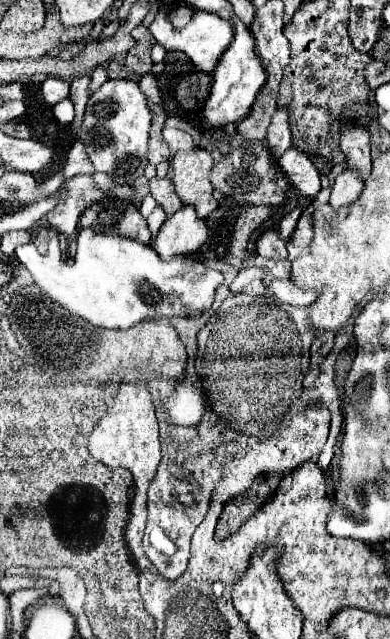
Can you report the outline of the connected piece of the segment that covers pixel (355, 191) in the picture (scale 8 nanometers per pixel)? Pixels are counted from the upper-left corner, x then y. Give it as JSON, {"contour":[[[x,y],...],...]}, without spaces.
{"contour":[[[345,169],[341,175],[337,175],[333,189],[331,189],[331,199],[329,205],[333,209],[339,209],[343,205],[351,205],[357,201],[357,197],[363,191],[363,179],[355,169]]]}

